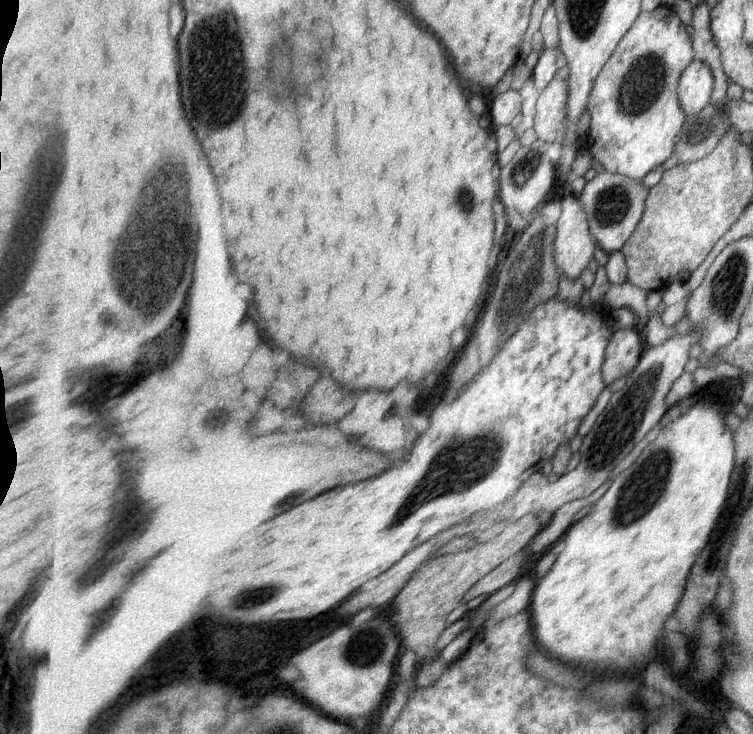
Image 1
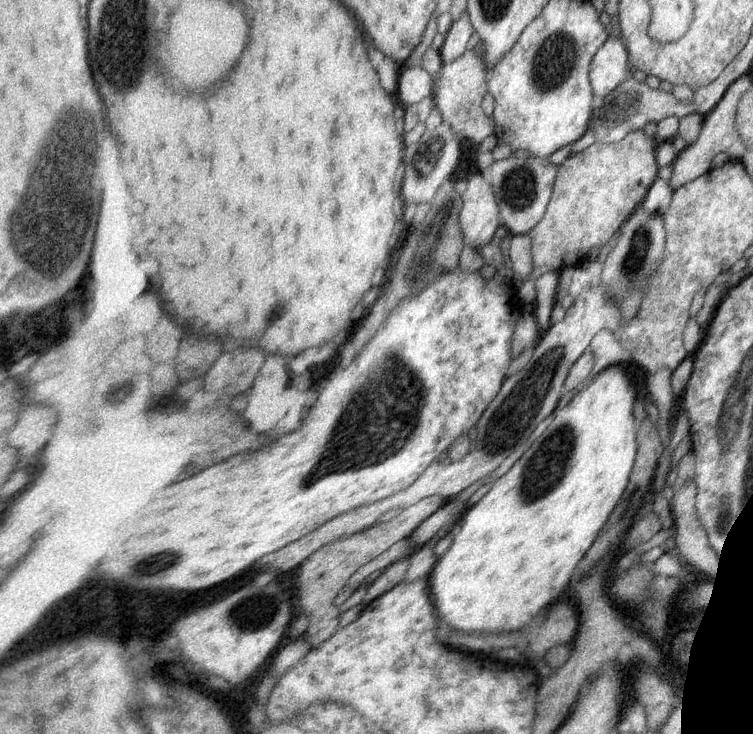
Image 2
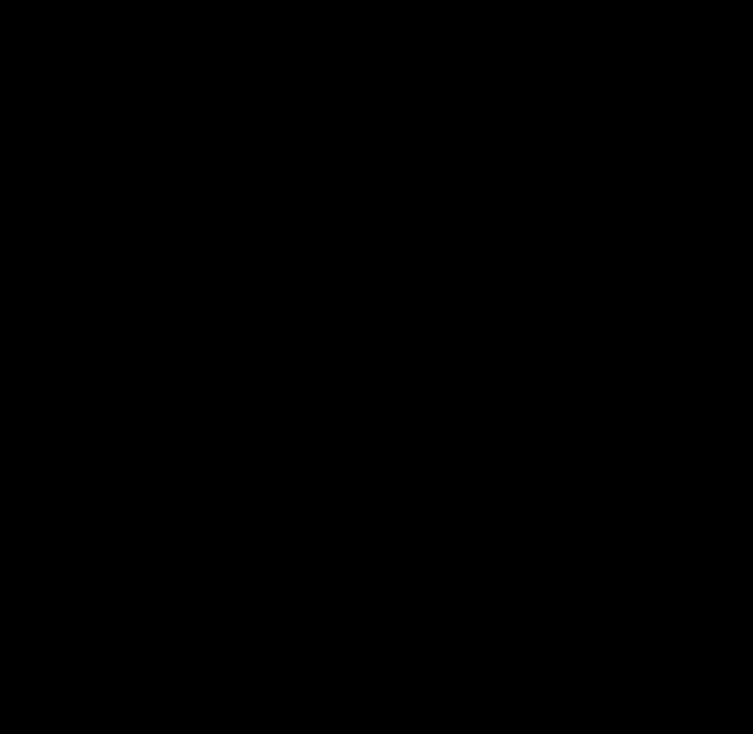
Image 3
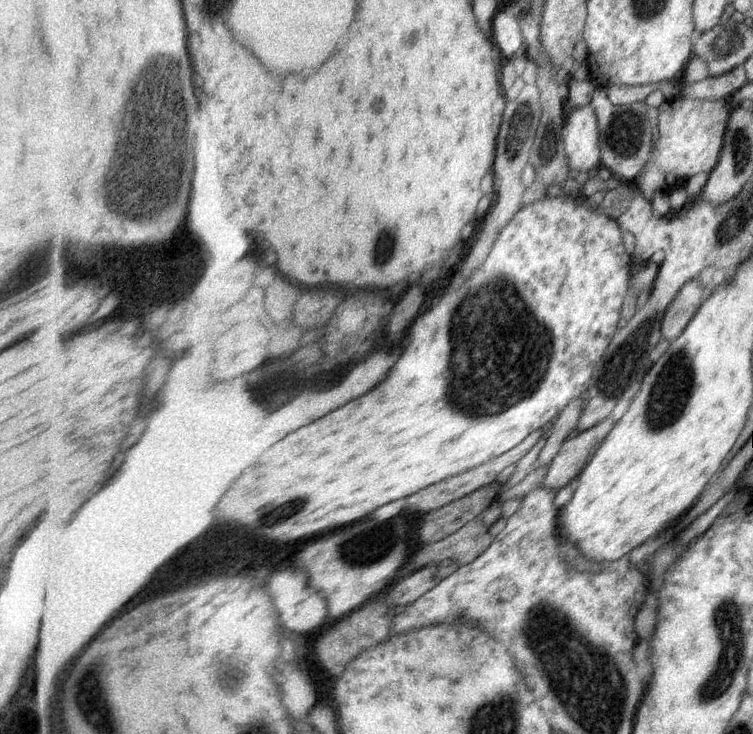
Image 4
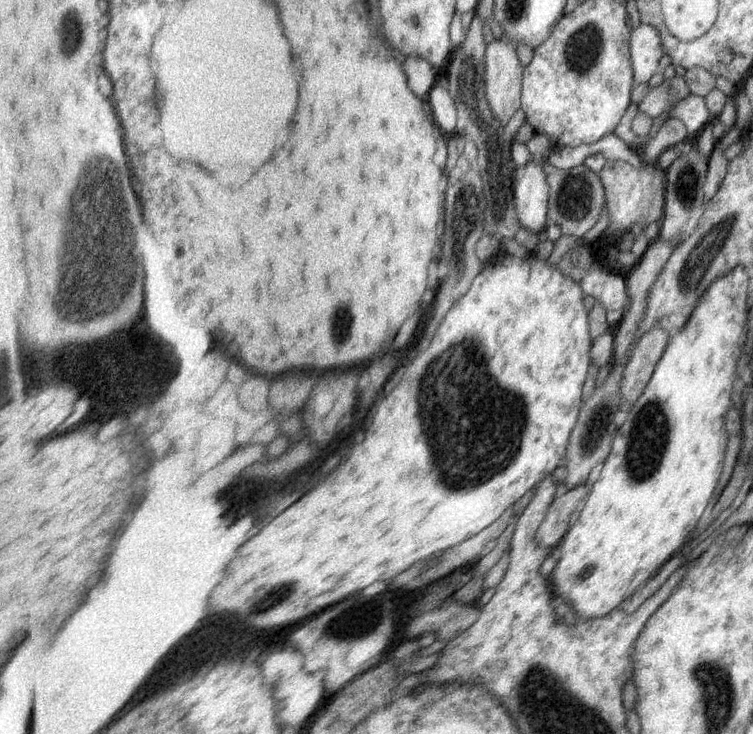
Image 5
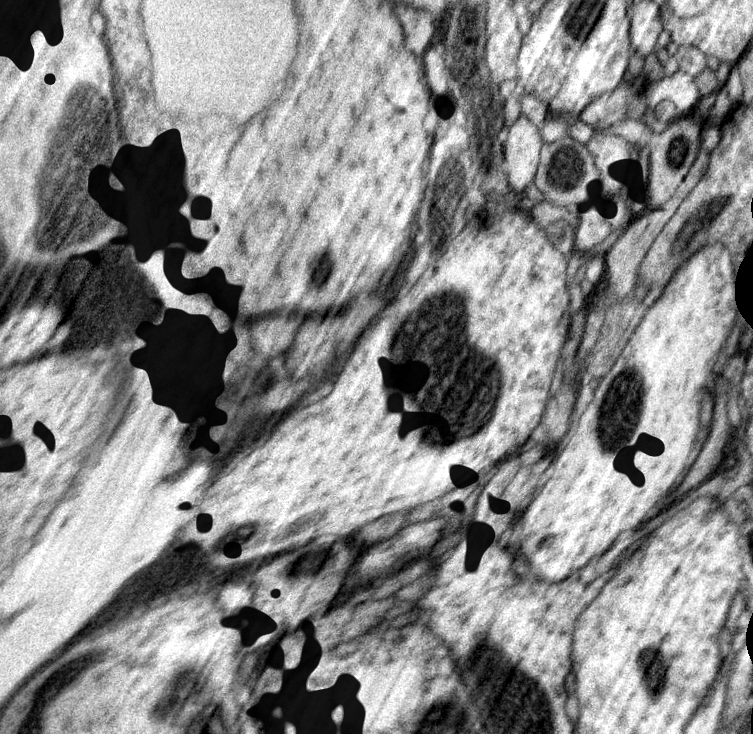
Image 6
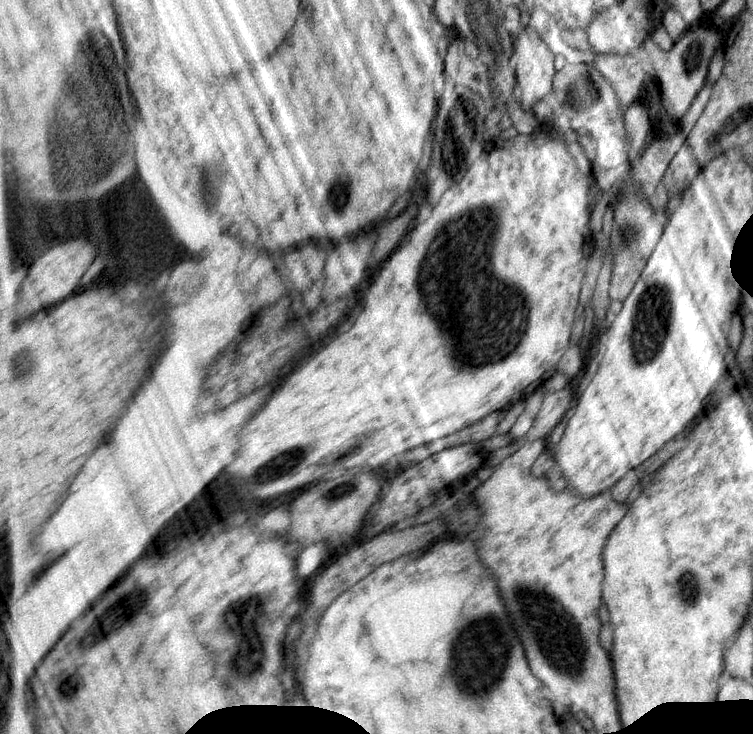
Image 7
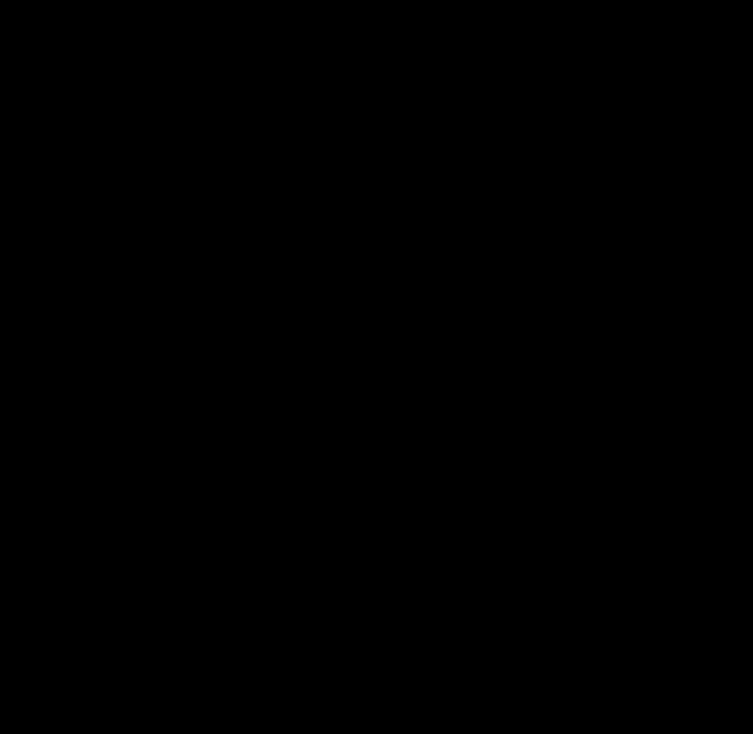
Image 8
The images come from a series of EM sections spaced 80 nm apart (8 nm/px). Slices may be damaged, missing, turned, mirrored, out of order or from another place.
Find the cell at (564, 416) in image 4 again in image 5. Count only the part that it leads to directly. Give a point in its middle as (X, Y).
(567, 690)

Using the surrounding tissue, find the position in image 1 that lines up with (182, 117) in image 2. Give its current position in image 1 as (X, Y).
(278, 144)

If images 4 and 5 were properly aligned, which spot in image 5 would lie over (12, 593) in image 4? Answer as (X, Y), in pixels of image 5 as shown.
(2, 714)

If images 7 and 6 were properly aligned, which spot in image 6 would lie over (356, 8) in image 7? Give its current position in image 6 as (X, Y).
(351, 71)

